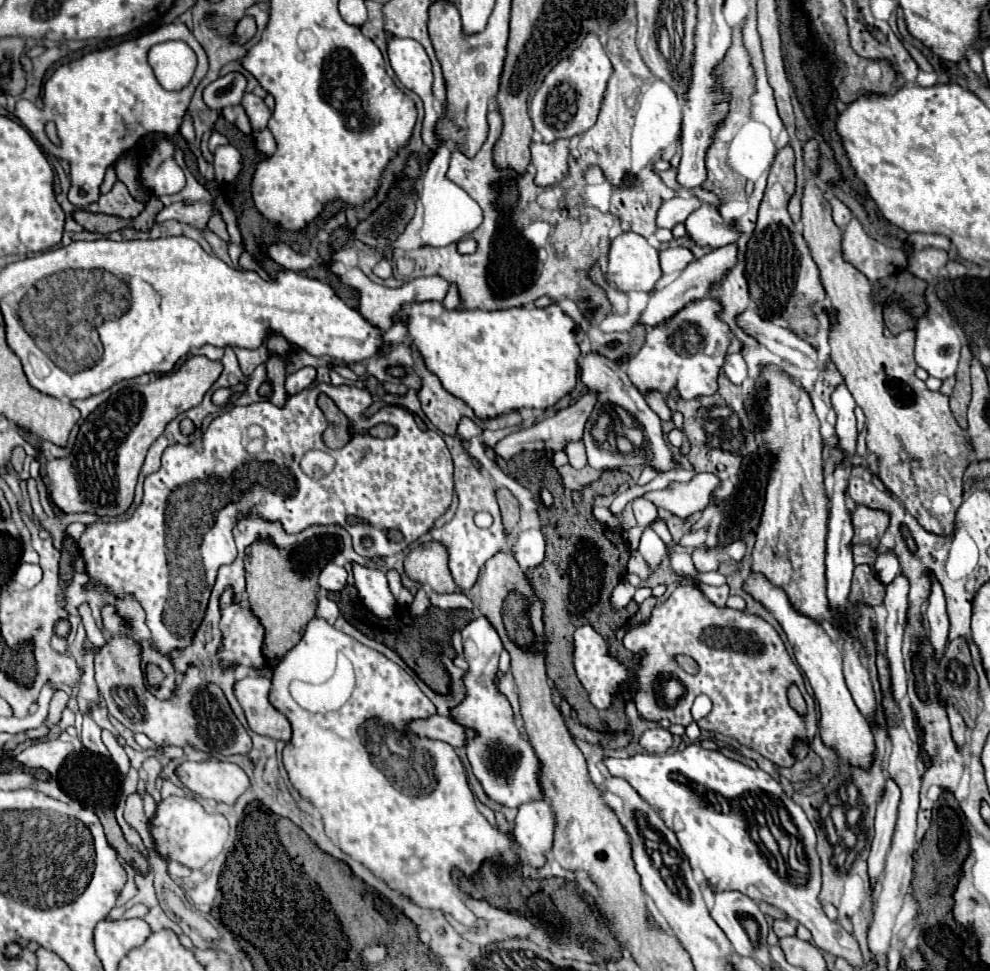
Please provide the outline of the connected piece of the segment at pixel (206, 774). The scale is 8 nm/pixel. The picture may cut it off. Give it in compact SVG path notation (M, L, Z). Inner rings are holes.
M183 761L175 769L175 775L195 795L229 805L249 787L245 771L227 761Z

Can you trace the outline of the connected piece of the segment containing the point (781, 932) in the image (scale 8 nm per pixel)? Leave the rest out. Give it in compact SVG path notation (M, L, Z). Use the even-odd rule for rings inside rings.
M791 919L775 921L773 931L777 933L777 937L793 937L795 935L795 921L791 921Z

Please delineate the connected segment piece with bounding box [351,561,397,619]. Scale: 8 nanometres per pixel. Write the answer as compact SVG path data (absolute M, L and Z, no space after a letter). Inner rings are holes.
M355 561L351 565L353 565L353 575L355 575L355 587L365 607L381 619L391 617L395 613L397 601L393 599L389 591L385 573L381 569L371 569Z

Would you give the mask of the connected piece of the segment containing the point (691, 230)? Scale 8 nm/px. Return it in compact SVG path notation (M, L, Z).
M705 203L693 211L687 221L687 235L703 247L723 247L739 239L739 231L733 221L725 221L717 207Z

